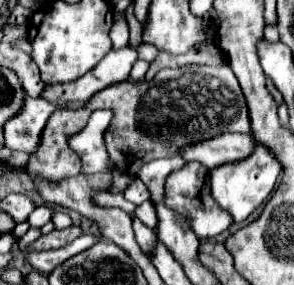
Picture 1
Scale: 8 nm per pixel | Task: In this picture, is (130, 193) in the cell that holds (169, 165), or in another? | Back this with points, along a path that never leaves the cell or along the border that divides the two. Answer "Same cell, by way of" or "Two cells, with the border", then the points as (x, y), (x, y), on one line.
Two cells, with the border (137, 176), (145, 183), (145, 186), (147, 186), (147, 188), (150, 190), (150, 199)

